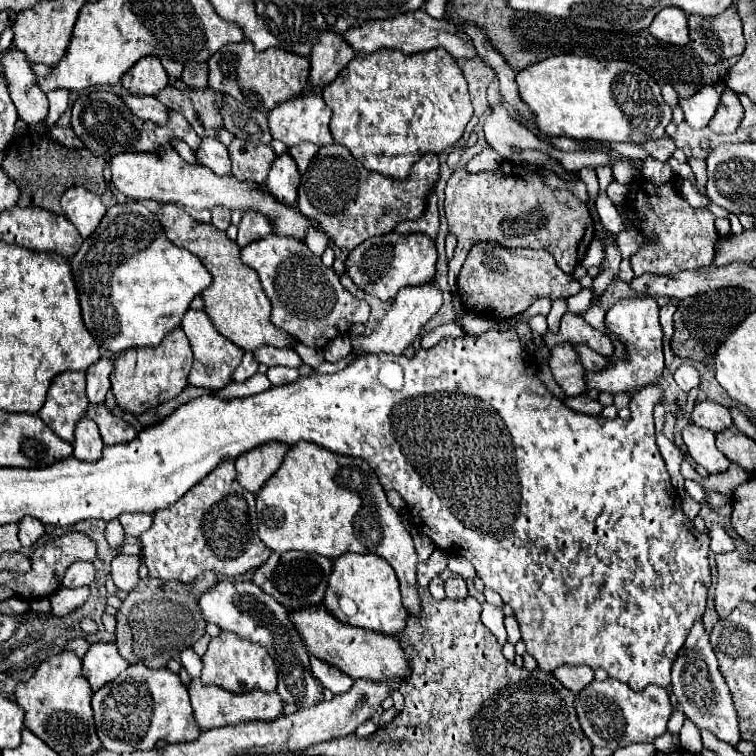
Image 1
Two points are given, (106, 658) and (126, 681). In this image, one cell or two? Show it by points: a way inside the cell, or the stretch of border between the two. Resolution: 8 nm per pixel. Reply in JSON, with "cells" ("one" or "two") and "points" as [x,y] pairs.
{"cells":"two","points":[[94,693],[99,688],[105,686],[105,684],[115,680],[130,665]]}

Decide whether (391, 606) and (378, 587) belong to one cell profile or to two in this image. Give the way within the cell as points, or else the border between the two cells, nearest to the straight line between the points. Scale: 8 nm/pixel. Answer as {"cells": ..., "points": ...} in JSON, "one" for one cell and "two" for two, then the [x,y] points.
{"cells":"one","points":[[382,598]]}

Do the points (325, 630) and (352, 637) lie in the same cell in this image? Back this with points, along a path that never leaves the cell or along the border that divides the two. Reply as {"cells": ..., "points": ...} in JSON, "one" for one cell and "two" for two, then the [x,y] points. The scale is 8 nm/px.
{"cells":"one","points":[[337,635]]}

